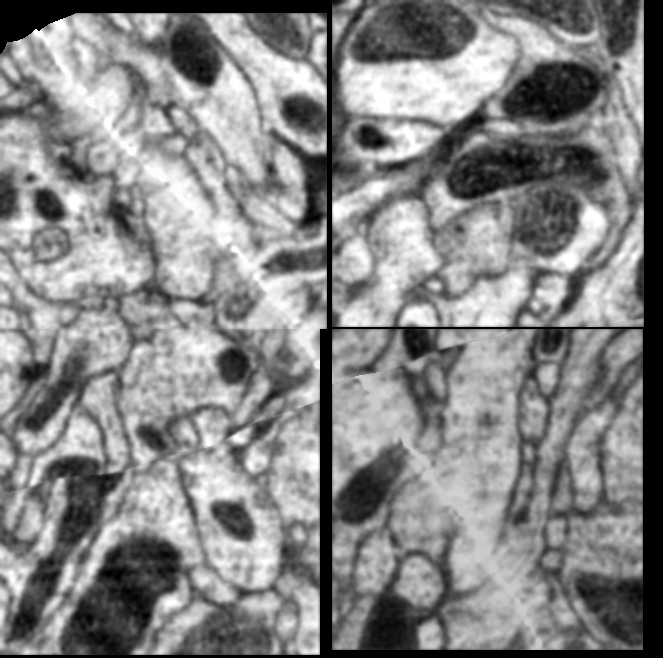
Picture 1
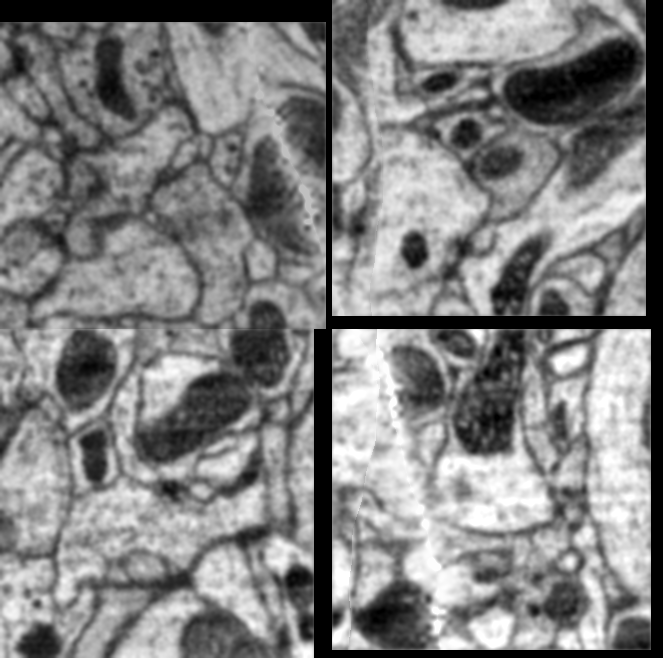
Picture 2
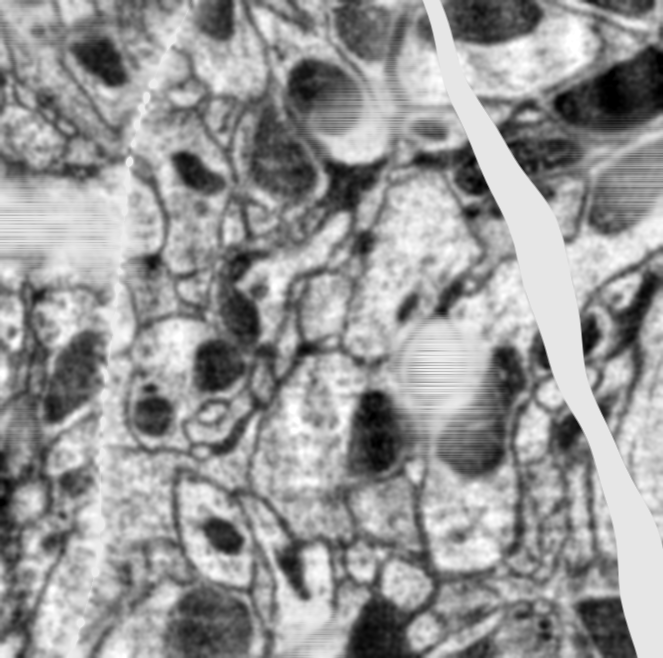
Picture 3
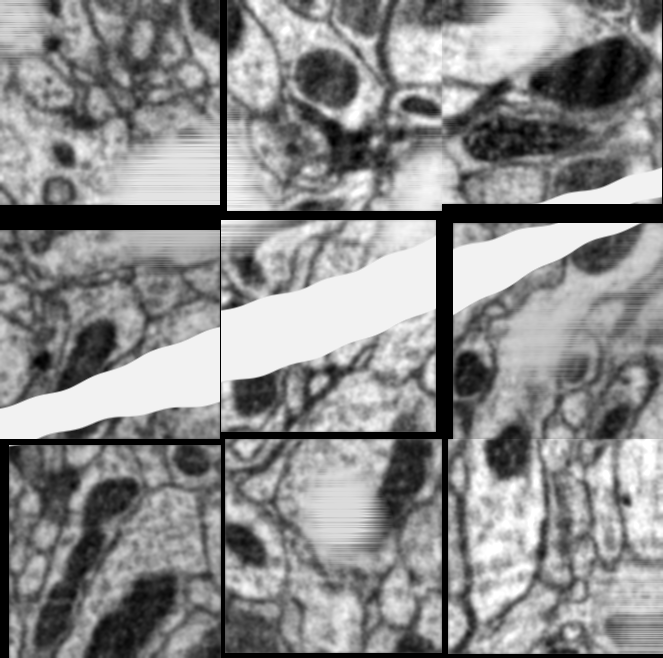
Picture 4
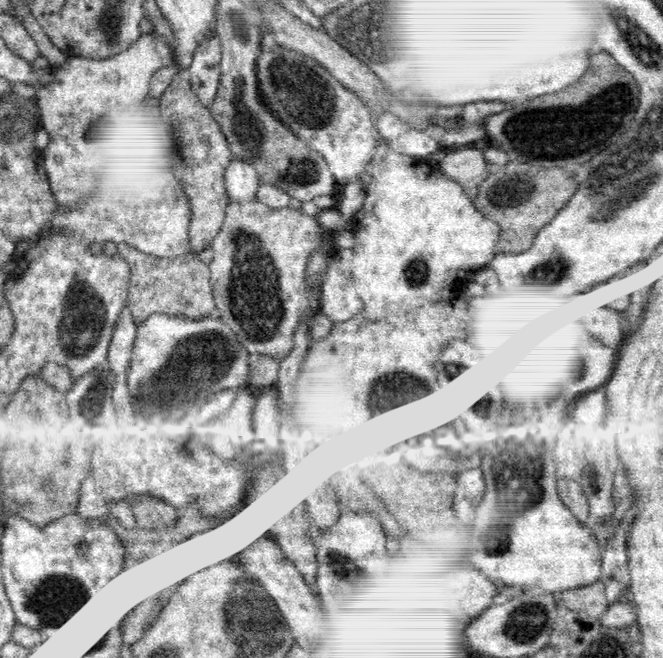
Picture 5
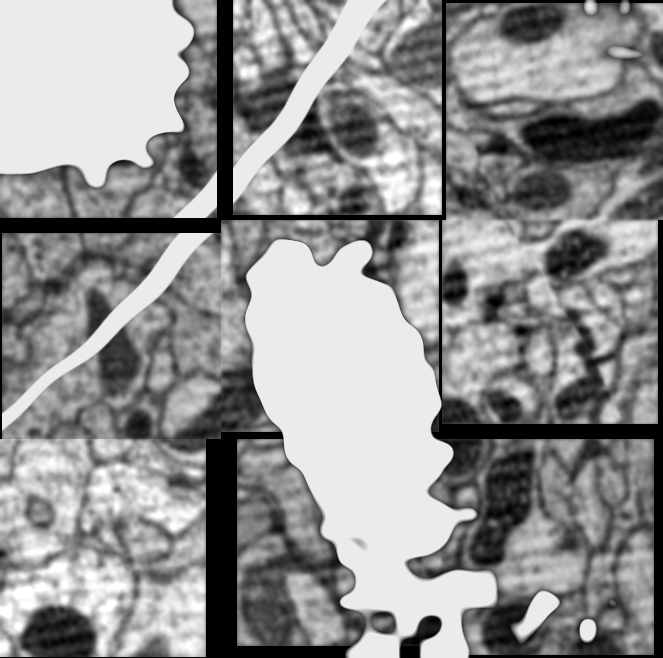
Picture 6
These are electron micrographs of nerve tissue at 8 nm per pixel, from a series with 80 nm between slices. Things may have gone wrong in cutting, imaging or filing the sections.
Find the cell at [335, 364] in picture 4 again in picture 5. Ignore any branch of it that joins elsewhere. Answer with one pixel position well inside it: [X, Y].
[339, 301]

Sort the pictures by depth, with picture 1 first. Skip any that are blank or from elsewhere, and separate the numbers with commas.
1, 4, 3, 2, 5, 6

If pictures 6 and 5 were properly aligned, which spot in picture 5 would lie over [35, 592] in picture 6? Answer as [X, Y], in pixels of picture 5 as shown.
[37, 556]

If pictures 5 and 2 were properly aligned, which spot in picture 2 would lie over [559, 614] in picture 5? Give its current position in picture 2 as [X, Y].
[522, 559]

